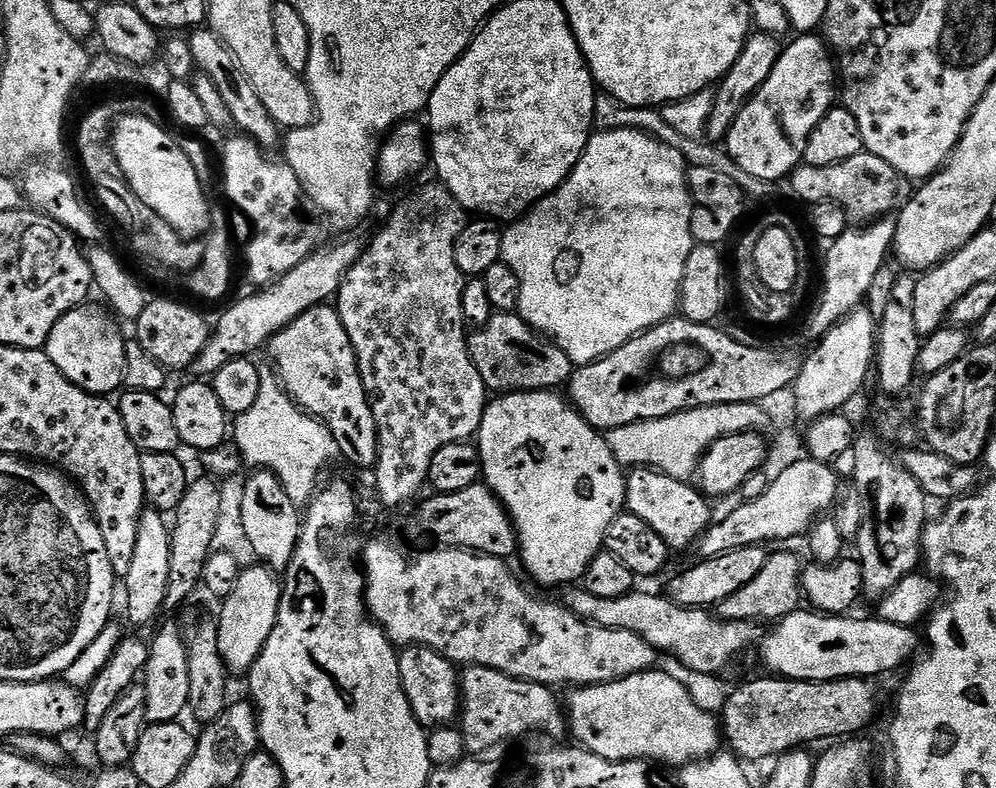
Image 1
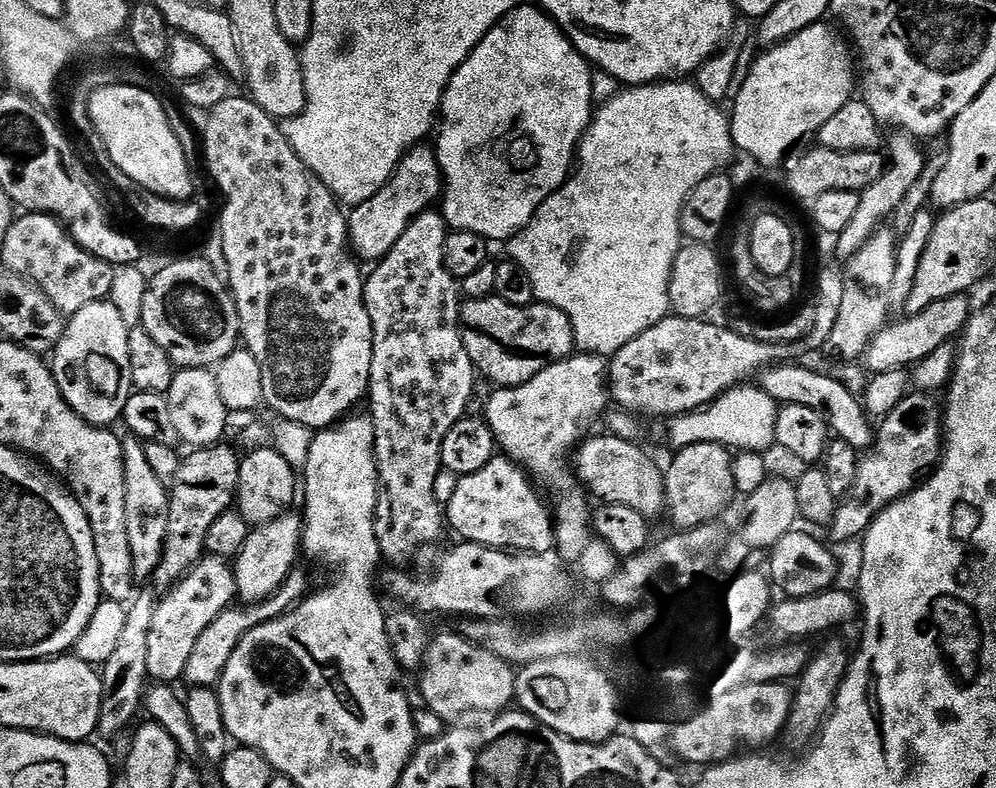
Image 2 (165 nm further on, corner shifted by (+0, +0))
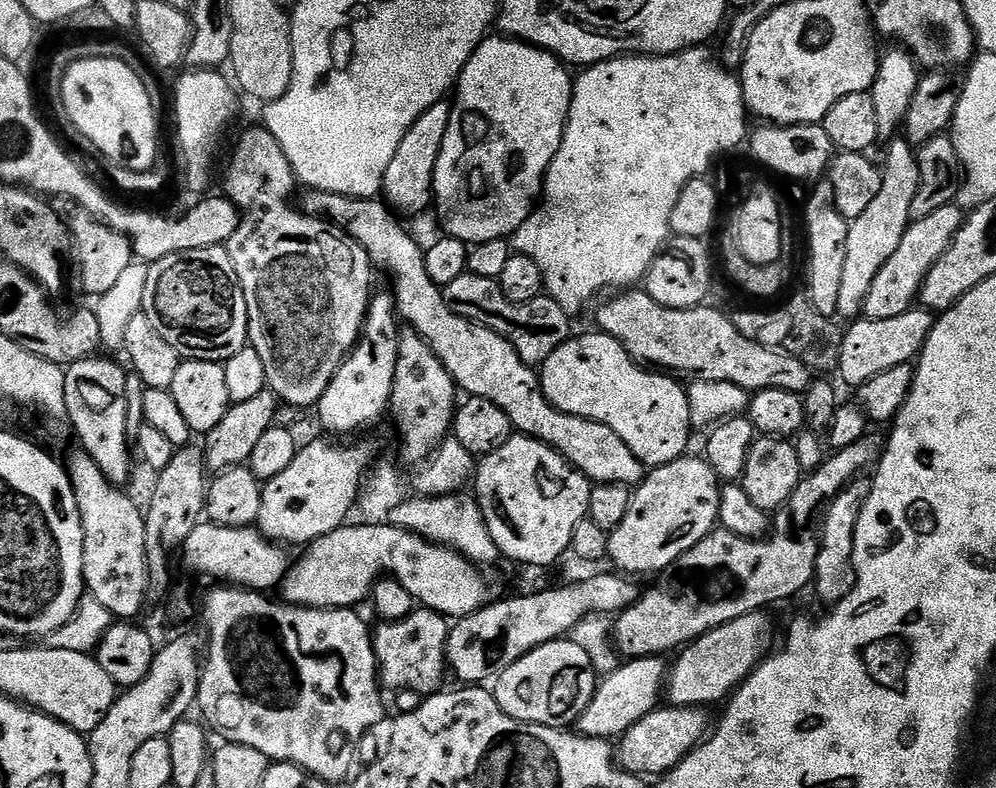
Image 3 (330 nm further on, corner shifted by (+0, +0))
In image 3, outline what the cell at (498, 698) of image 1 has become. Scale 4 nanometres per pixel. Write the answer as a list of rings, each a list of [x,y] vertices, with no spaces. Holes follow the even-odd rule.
[[[423,606],[406,618],[377,623],[372,632],[378,679],[385,689],[417,691],[421,698],[441,691],[448,663],[449,621],[441,614]]]

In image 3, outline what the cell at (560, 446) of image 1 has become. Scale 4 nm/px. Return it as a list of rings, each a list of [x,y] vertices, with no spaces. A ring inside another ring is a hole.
[[[592,330],[589,336],[573,335],[539,365],[538,375],[545,398],[558,410],[602,422],[610,426],[614,434],[633,441],[643,438],[648,428],[644,411],[648,404],[656,404],[655,463],[669,464],[689,451],[688,439],[694,433],[694,425],[685,385],[680,385],[676,381],[679,379],[671,375],[645,370],[613,336],[606,336],[599,330]]]

